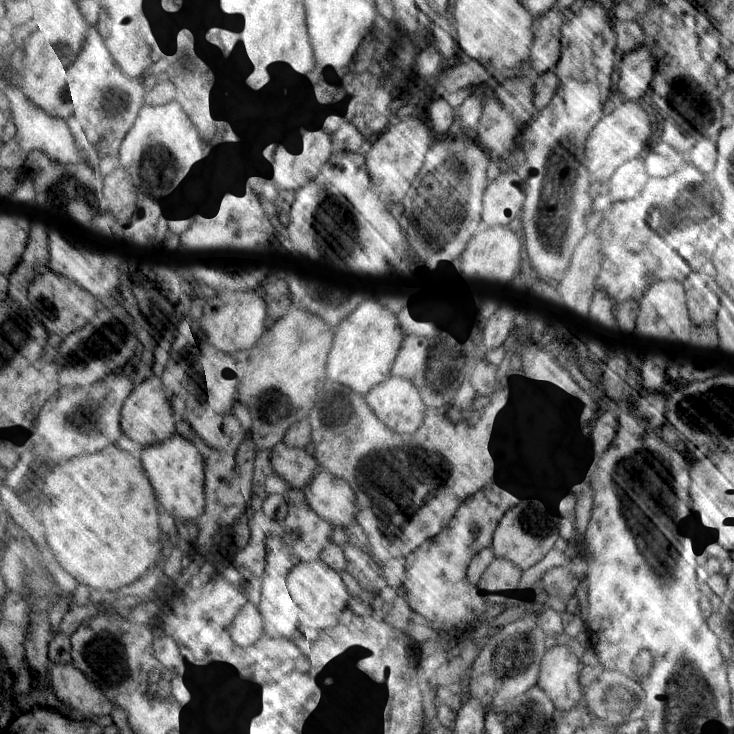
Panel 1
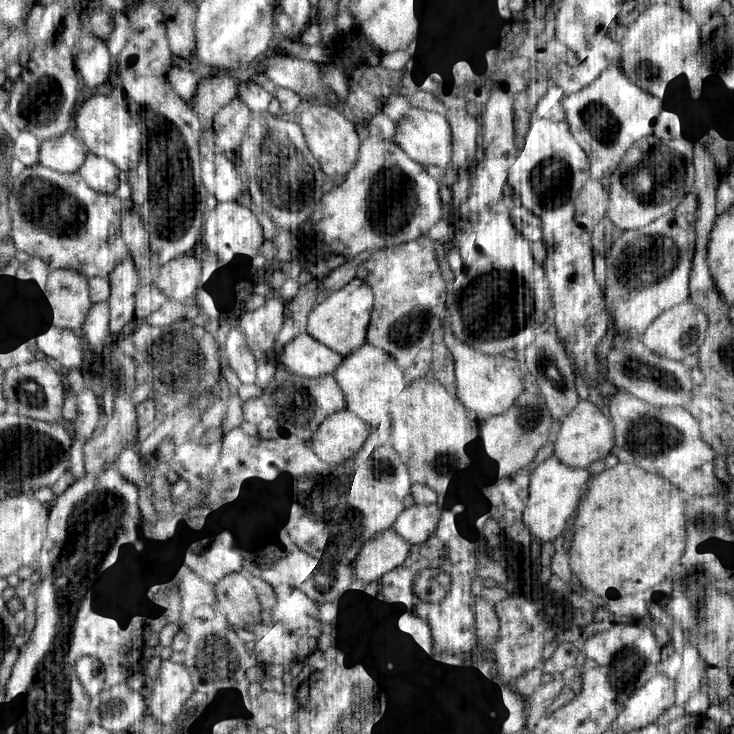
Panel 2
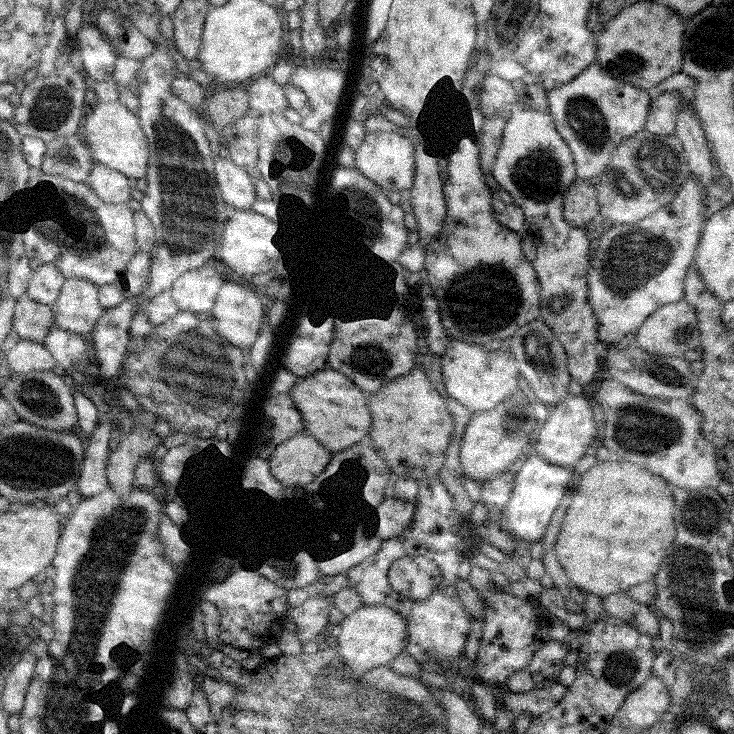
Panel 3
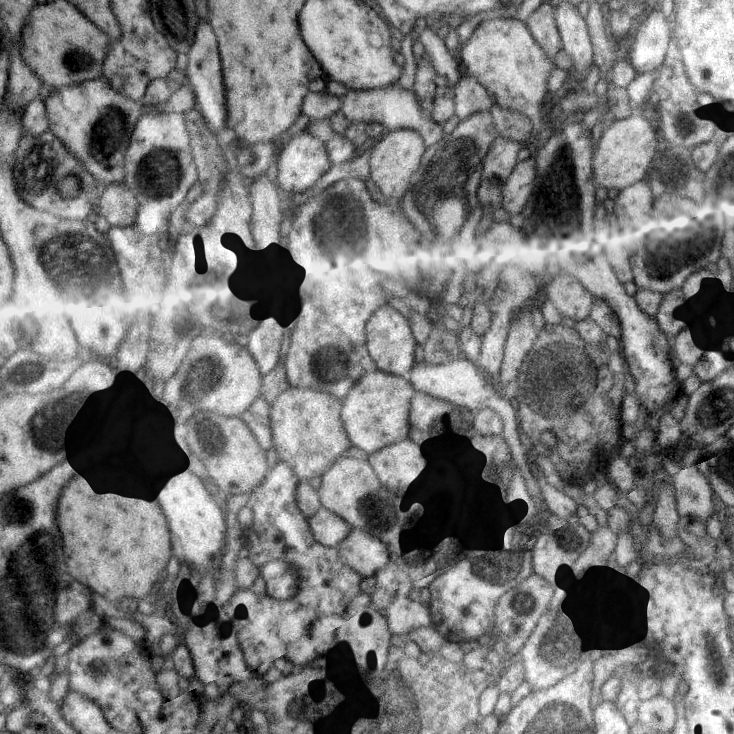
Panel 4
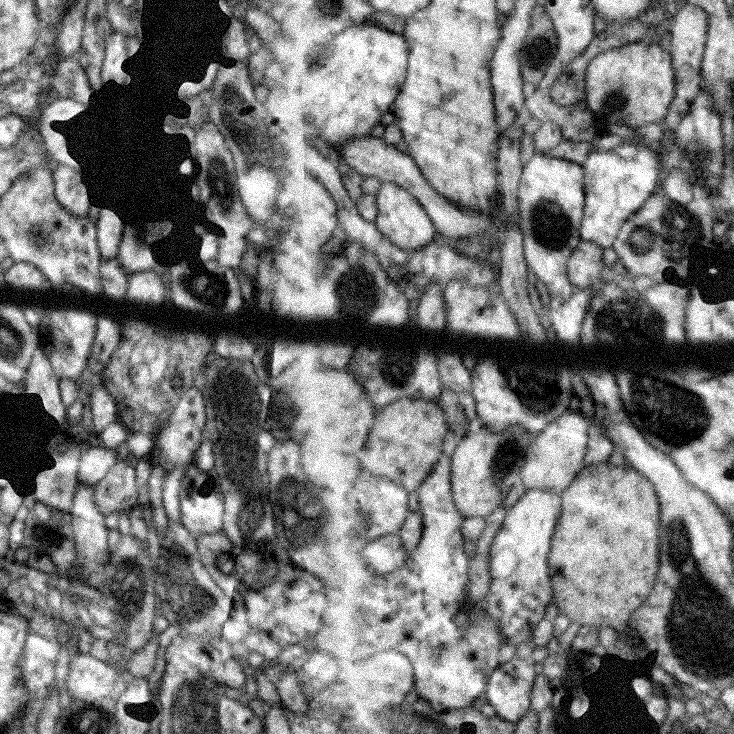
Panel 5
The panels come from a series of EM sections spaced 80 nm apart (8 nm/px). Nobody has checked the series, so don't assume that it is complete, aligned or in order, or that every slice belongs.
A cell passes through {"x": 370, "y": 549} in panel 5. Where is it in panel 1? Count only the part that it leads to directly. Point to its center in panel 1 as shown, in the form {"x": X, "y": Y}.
{"x": 299, "y": 467}

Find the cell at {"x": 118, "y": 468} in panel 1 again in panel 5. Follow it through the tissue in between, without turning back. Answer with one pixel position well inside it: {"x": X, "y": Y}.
{"x": 602, "y": 555}

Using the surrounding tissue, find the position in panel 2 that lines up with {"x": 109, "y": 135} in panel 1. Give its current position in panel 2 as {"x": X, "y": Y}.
{"x": 603, "y": 148}

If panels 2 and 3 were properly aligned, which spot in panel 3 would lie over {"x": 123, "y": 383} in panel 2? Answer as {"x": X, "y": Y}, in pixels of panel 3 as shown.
{"x": 141, "y": 392}

